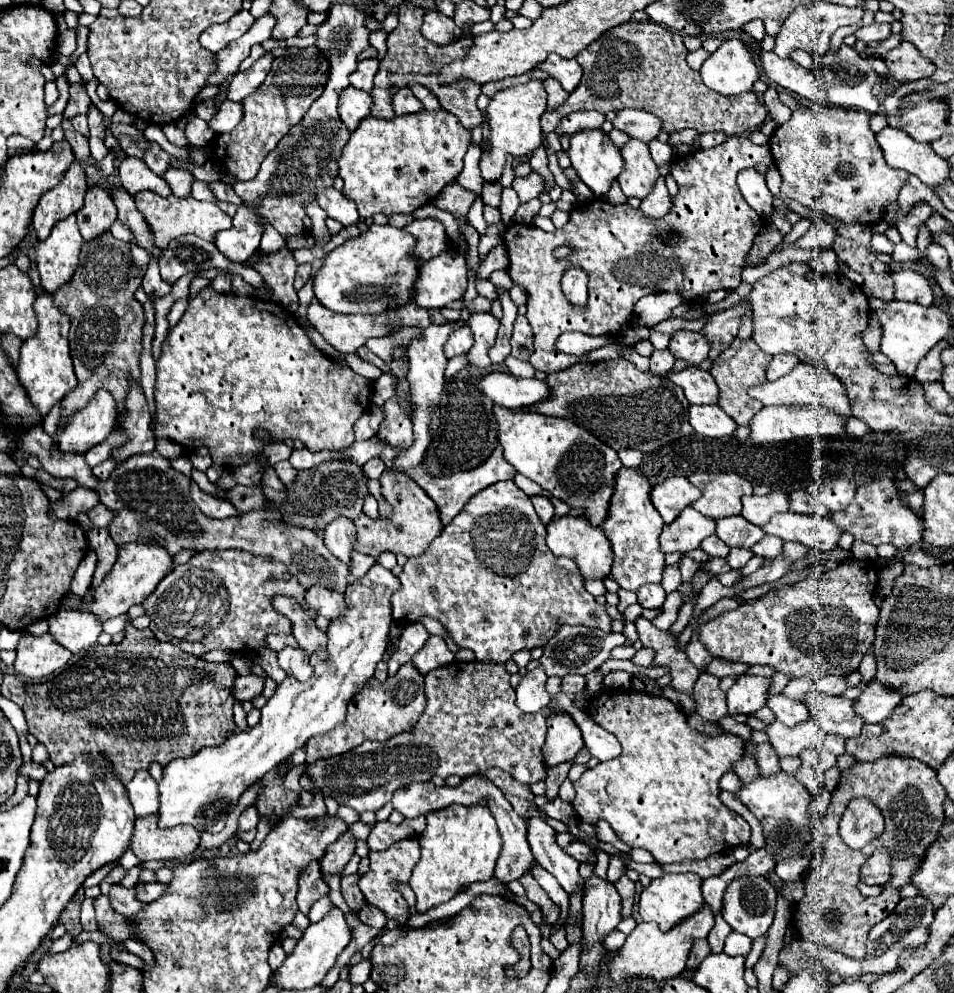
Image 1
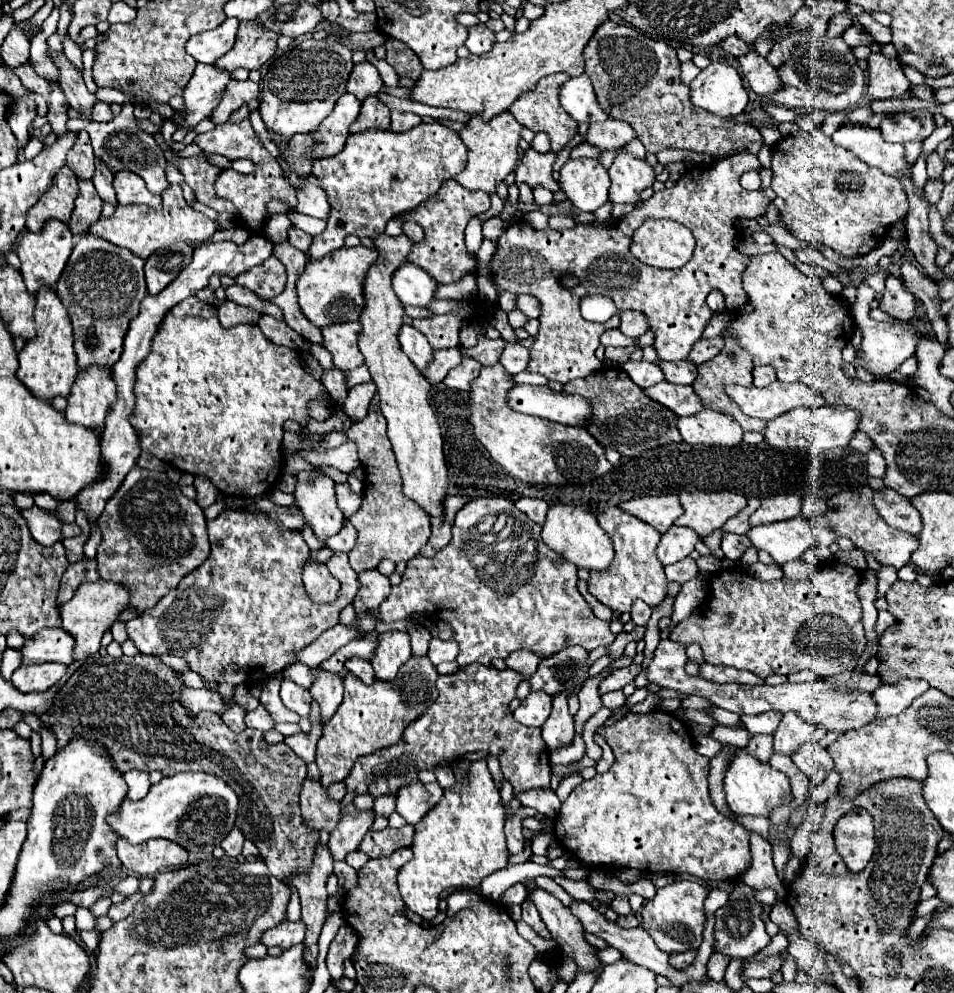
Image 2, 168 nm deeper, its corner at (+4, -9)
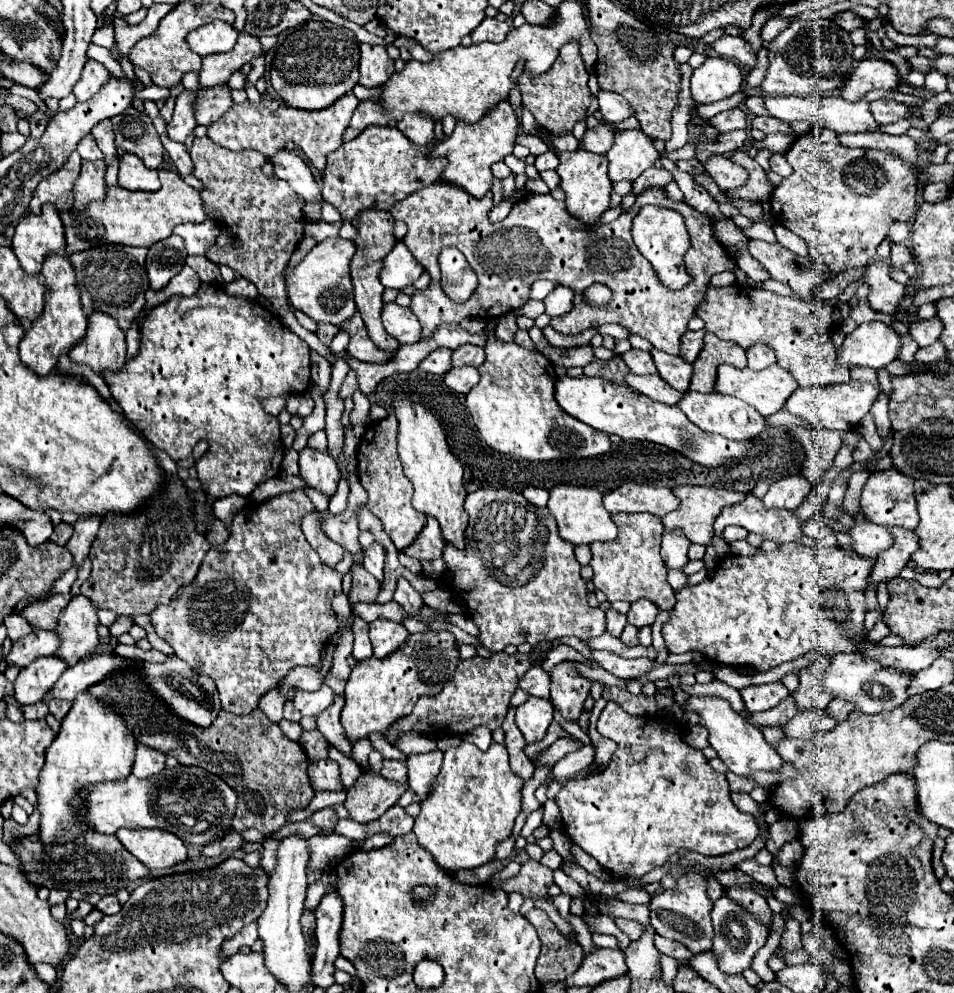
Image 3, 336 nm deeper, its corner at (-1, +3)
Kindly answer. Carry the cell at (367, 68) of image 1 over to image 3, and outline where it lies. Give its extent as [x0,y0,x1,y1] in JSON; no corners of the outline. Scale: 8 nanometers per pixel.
[360,46,394,88]

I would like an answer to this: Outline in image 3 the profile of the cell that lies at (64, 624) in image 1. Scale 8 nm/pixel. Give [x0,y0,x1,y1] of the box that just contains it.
[6,628,60,668]

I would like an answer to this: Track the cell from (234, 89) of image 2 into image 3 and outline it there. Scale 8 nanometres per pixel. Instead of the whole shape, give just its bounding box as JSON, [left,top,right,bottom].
[196,84,234,126]

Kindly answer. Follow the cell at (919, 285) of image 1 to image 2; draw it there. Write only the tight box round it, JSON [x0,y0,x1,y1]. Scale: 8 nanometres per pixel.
[879,276,915,320]

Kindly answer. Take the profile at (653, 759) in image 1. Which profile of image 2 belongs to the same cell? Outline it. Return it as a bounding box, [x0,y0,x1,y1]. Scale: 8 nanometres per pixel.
[555,712,751,880]

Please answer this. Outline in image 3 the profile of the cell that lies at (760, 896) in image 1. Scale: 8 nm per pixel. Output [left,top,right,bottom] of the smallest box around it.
[710,894,770,974]

